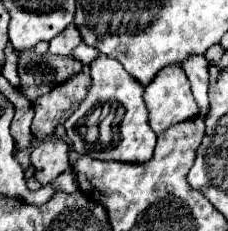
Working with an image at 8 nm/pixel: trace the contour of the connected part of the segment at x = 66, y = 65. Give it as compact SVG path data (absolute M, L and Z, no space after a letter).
M24 51L18 59L18 75L22 81L20 91L30 101L34 101L38 95L50 91L50 87L64 83L80 71L82 63L72 57L60 57L52 53L44 53L38 57L38 53L34 51Z

